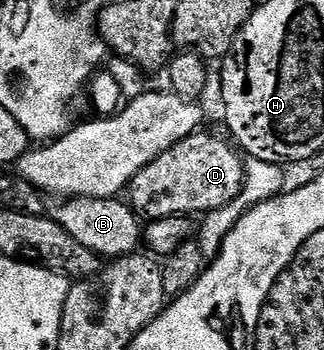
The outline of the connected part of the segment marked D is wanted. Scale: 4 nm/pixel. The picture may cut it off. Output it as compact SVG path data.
M202 134L184 137L184 141L172 145L172 149L160 153L156 161L144 165L144 169L136 173L128 188L128 202L143 220L177 215L194 217L197 211L205 213L228 205L228 201L240 193L244 174L243 156L229 142L226 144L214 135Z

